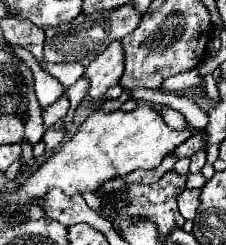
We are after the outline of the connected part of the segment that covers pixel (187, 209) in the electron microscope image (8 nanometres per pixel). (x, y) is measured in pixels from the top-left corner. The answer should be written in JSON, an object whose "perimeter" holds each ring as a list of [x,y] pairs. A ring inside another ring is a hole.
{"perimeter":[[[184,190],[178,198],[178,208],[180,208],[180,214],[186,218],[186,220],[194,220],[196,216],[196,208],[198,208],[198,196],[200,196],[200,190]]]}

